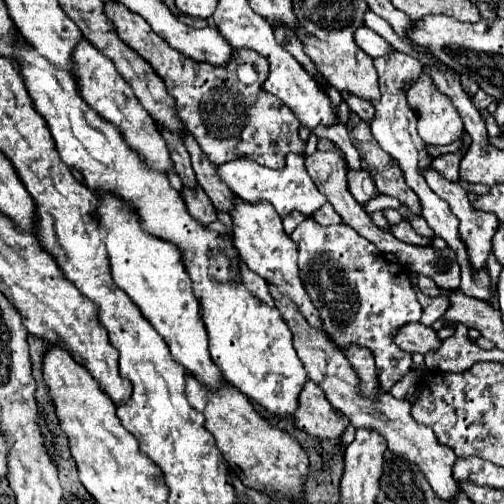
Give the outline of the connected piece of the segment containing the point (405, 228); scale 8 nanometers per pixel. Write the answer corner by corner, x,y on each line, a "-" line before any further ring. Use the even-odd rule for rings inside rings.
406,219
398,225
390,225
390,231
396,239
400,239
404,243
412,243
412,245
428,245
430,243
430,239
424,239
424,237
416,235
416,231
412,229
412,225

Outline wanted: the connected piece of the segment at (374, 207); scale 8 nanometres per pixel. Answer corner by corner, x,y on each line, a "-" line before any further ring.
376,195
376,197
372,197
372,199
364,205
364,209
366,209
366,213
374,213
374,211
382,211
382,209
386,209
386,207
398,209
398,205
400,205
400,201
398,201
398,199
394,199
394,197

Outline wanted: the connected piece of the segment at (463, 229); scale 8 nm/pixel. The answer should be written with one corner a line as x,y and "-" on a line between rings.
432,167
426,169
426,171
422,171
422,175
424,175
426,183
430,185
430,189
432,189
438,197
442,197
442,199
450,205
452,213
458,217
458,221
460,221
460,227
458,227
458,229
460,229
460,237
462,237
462,243
466,245
468,263
470,263
472,271
478,273
478,271
486,269
486,261
488,261
488,257
490,257
490,253
492,253
492,237
494,237
494,233
498,231
498,225
500,225
498,217
496,217
494,213
484,213
484,211
476,209
476,207
468,201
466,191
464,191
458,183
448,181
446,177
442,177
442,175
440,175
438,171
434,171

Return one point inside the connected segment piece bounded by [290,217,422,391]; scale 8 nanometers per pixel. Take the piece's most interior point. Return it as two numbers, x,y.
363,299

